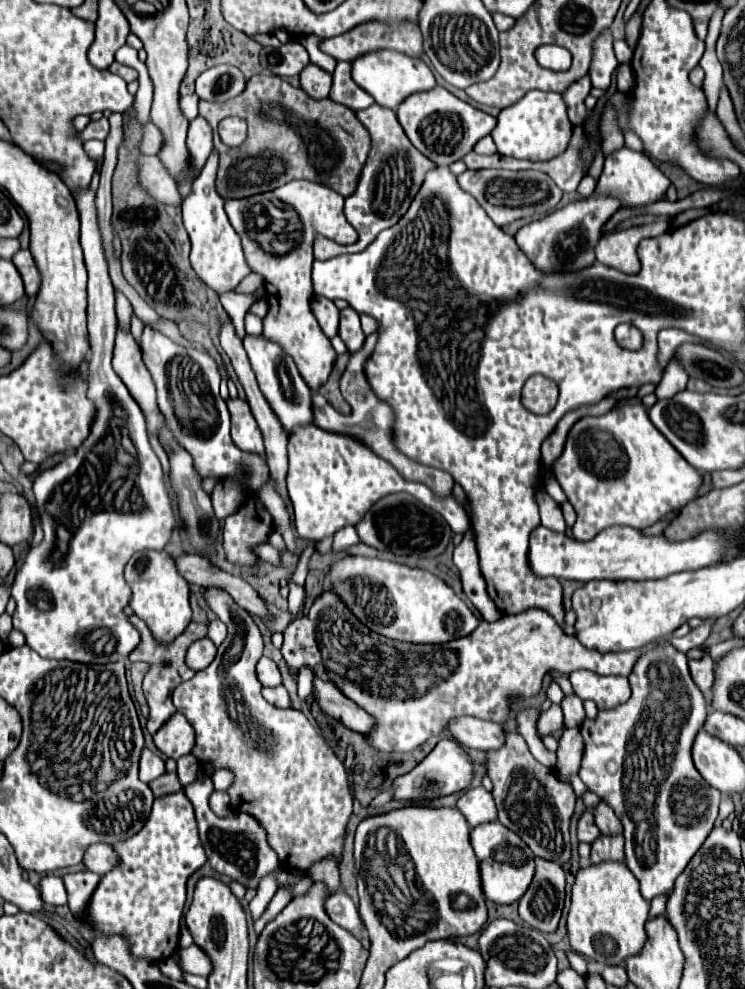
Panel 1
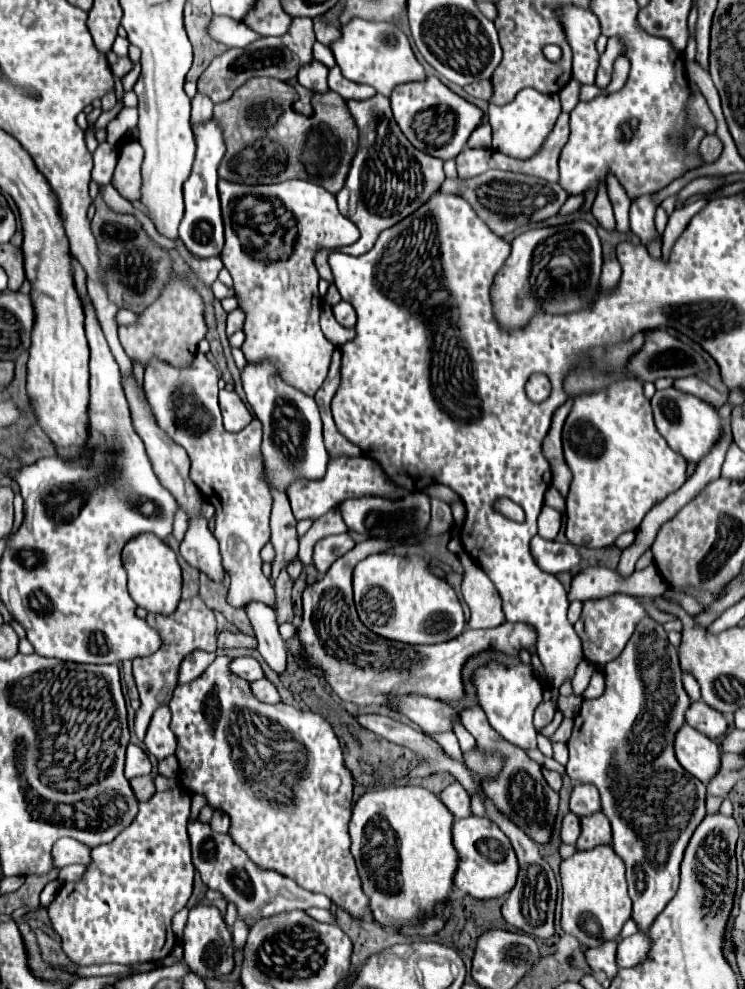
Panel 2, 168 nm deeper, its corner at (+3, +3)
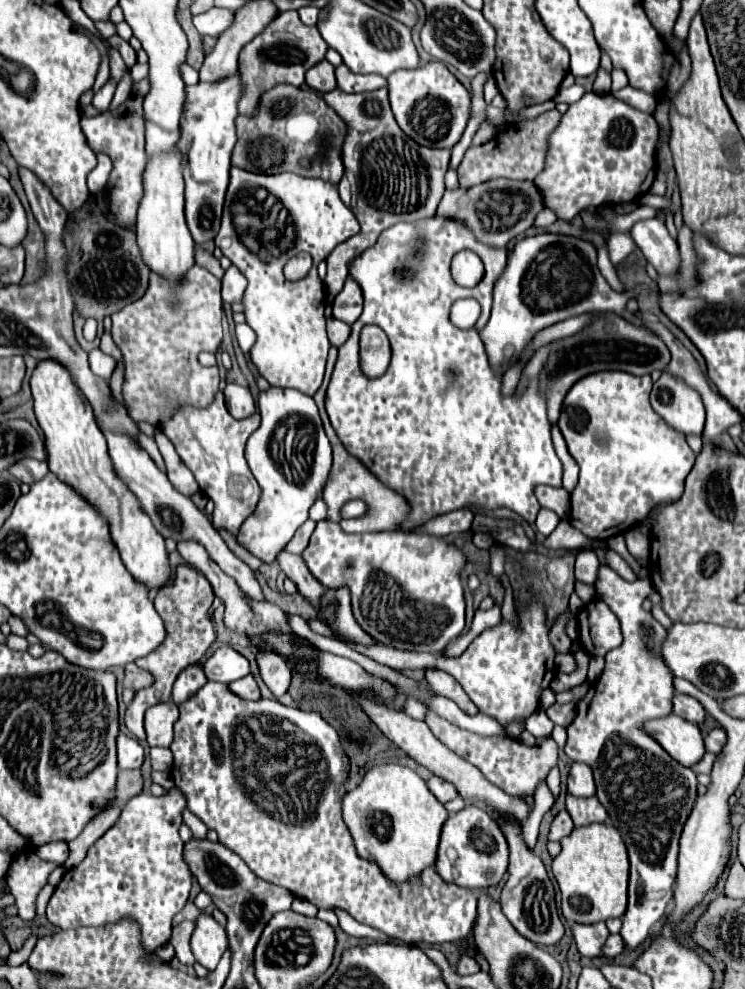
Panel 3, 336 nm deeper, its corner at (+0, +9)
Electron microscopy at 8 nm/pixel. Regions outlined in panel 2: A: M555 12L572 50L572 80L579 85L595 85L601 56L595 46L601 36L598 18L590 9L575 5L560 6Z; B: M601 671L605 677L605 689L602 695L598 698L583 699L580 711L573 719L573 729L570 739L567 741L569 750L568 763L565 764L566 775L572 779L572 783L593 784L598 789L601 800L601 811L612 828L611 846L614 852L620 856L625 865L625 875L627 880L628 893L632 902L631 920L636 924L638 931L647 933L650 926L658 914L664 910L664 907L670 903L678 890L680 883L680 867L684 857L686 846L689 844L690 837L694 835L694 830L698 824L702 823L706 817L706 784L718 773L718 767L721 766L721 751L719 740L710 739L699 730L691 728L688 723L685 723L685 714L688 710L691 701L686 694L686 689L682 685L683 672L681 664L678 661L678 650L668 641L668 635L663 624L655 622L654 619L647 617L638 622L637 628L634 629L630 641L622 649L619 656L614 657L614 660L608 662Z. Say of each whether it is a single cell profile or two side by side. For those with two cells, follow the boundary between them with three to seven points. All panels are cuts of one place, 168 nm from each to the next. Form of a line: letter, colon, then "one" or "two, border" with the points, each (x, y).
A: one
B: two, border (684, 722), (673, 737), (673, 754), (677, 762), (686, 771), (705, 784)

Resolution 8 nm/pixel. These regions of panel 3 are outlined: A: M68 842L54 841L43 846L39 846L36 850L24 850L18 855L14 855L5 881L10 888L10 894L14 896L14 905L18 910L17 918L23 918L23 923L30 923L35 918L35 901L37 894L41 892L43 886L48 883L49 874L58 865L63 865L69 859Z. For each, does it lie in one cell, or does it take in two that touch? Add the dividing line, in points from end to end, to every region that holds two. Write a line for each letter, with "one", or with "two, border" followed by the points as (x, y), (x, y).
A: two, border (34, 850), (43, 860), (52, 861), (57, 865)

